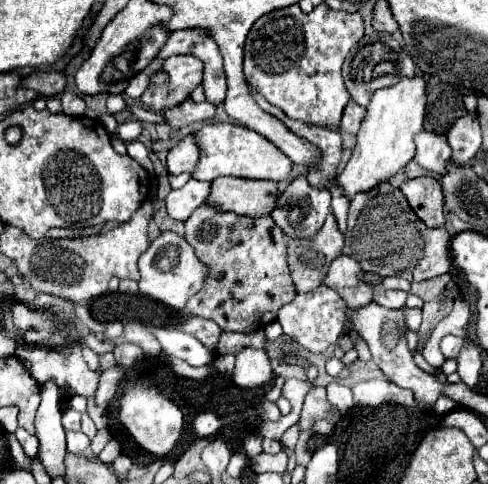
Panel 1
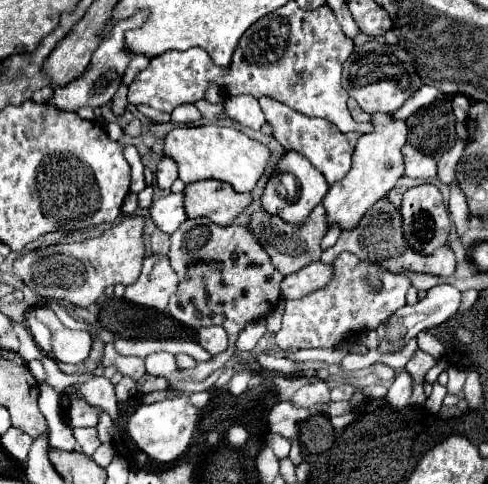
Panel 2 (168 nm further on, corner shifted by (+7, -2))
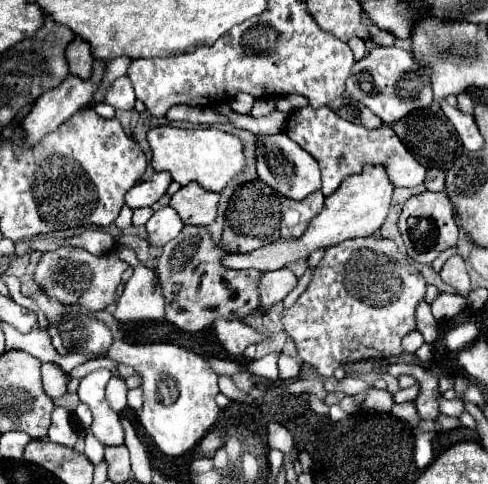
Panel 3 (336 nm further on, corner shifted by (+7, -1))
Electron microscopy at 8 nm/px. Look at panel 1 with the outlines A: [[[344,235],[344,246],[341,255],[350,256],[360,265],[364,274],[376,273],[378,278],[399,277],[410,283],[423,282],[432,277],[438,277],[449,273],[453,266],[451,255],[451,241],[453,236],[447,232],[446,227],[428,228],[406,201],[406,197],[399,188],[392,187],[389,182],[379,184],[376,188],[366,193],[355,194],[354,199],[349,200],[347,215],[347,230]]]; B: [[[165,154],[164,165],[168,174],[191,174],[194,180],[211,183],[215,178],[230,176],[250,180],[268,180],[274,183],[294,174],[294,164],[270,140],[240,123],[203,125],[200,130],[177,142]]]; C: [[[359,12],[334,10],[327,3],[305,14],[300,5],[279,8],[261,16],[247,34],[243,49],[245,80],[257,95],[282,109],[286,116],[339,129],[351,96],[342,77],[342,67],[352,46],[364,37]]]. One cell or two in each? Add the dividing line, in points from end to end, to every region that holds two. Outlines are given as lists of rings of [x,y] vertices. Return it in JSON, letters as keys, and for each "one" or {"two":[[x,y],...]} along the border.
{"A":"one","B":{"two":[[191,134],[199,149],[198,159],[191,173]]},"C":"one"}

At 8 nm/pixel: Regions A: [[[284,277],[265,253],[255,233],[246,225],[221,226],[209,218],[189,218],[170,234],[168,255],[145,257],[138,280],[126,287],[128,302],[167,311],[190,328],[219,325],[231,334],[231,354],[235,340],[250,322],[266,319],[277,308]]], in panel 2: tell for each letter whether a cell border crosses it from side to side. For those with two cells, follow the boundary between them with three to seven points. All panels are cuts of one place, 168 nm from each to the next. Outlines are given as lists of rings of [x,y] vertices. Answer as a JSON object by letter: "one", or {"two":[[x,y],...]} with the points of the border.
{"A":{"two":[[168,255],[170,267],[177,277],[178,287],[169,298],[167,310]]}}

